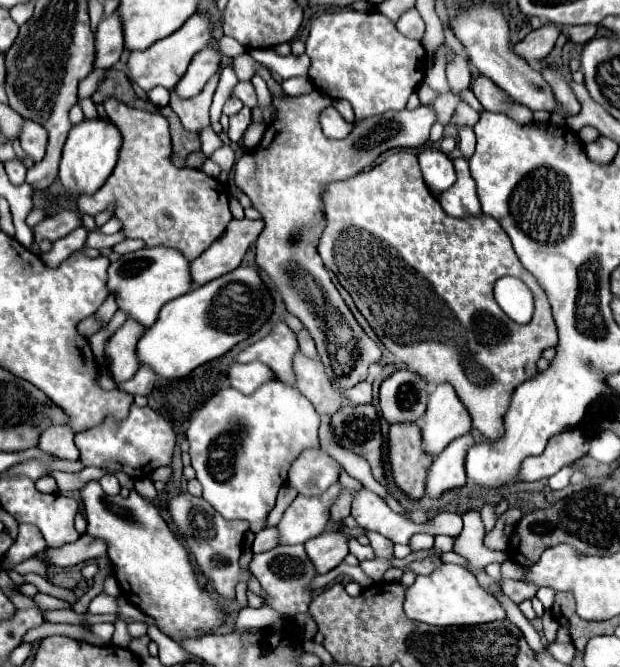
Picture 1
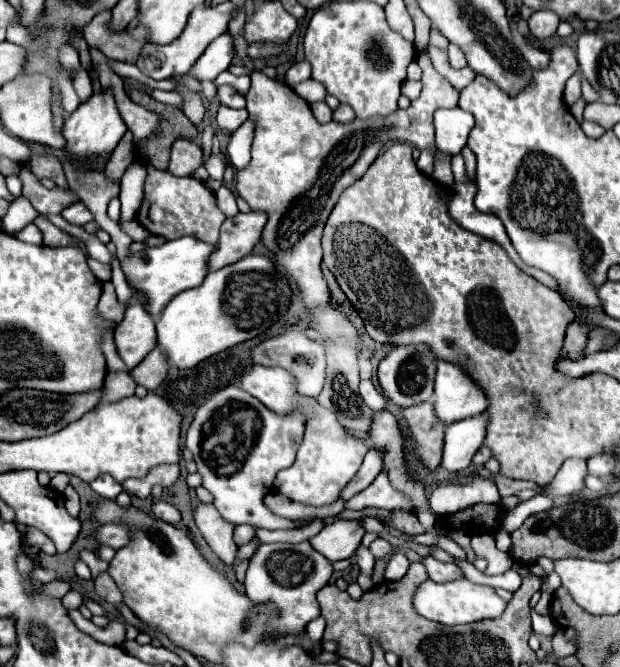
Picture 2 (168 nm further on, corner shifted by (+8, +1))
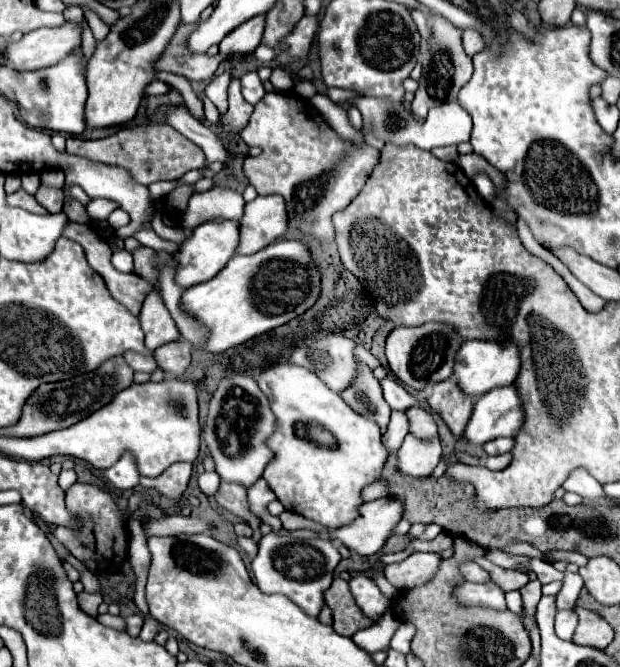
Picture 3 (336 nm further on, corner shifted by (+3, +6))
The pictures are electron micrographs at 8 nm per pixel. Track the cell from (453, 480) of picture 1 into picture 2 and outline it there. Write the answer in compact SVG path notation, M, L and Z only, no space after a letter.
M480 412L472 418L464 418L460 422L452 422L446 426L446 440L444 440L444 454L442 466L450 472L464 470L478 448L484 444L488 426L488 412Z

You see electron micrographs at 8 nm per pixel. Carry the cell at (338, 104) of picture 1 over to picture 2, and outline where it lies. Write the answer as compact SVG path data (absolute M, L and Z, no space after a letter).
M340 104L338 110L334 112L334 120L340 122L340 124L348 124L348 122L352 122L354 118L356 118L356 116L354 116L354 110L352 110L350 106L346 106L346 104Z

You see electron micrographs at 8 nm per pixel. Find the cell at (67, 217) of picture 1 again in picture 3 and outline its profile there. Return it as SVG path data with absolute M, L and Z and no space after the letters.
M91 199L85 207L87 215L91 219L107 219L111 211L115 211L119 205L115 201L109 201L109 199Z

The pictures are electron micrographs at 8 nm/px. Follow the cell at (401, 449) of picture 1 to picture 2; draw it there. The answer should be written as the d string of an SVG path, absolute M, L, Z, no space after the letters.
M422 402L406 408L404 418L408 420L416 440L416 454L430 470L436 470L436 466L442 460L444 424L436 416L432 402Z

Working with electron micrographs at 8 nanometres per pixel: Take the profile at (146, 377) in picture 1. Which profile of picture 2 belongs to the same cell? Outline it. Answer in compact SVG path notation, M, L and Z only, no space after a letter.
M154 348L134 370L132 370L132 376L134 380L140 384L140 386L146 386L148 390L156 390L166 374L168 374L168 358L164 356L164 352L160 348Z

